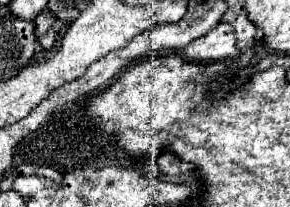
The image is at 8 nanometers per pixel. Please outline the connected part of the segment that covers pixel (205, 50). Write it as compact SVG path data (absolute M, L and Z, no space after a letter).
M229 24L215 26L209 34L197 38L193 44L183 48L183 56L195 62L203 62L203 64L231 60L239 54L241 52L237 50L237 38Z

